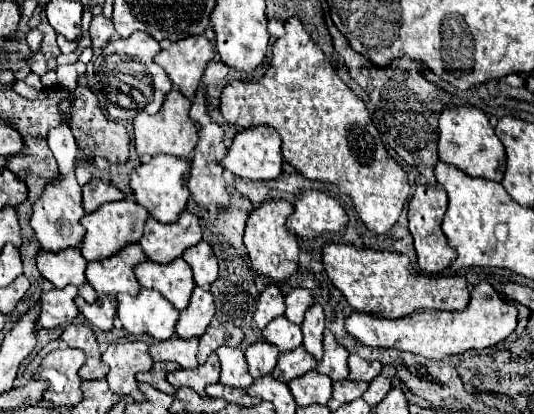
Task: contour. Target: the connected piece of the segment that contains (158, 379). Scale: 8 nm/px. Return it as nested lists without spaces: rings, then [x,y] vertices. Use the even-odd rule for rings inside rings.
[[[155,362],[153,368],[151,368],[149,372],[141,372],[141,374],[137,376],[137,380],[141,380],[141,382],[149,382],[153,388],[157,388],[157,390],[161,390],[161,392],[175,394],[177,390],[167,382],[165,374],[171,372],[171,370],[177,370],[177,368],[179,368],[179,366],[177,366],[175,362]]]

